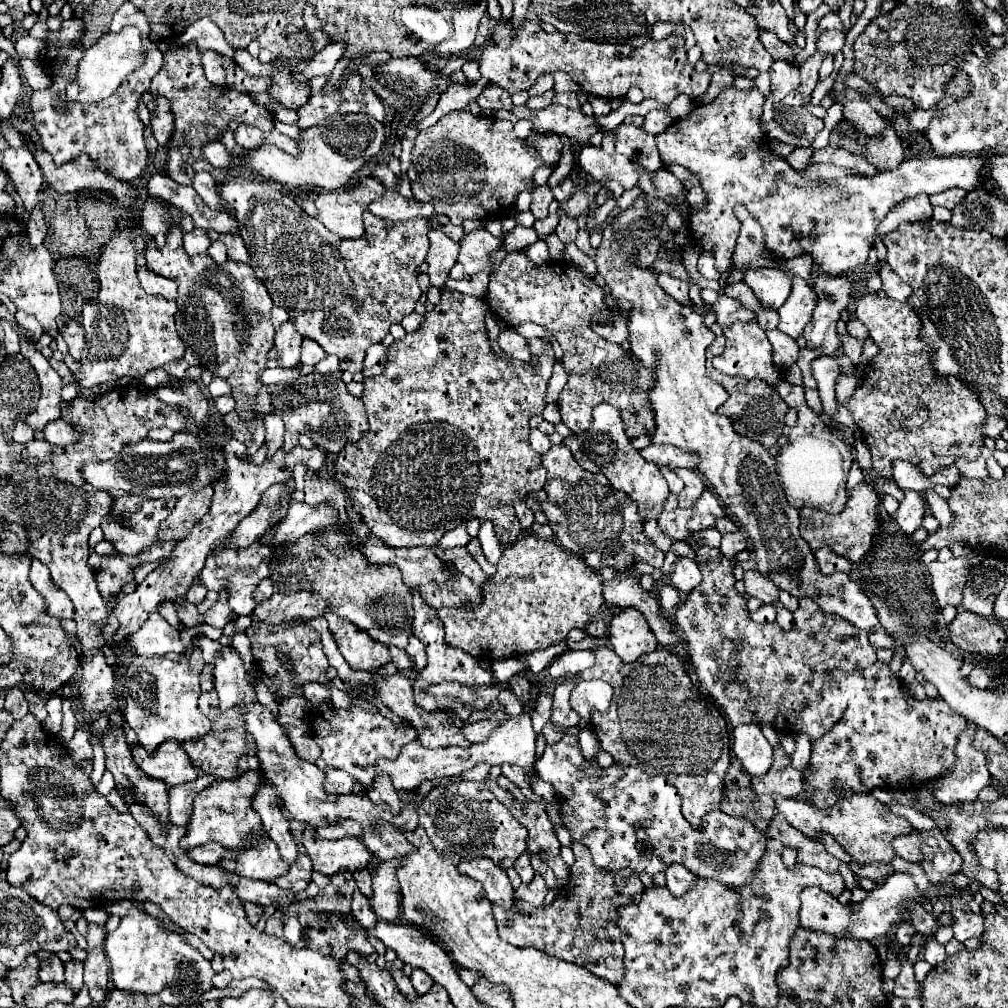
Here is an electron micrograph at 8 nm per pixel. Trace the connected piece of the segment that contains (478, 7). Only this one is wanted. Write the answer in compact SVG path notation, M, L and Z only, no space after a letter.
M484 1L456 11L454 17L452 17L454 37L440 43L436 47L436 53L438 55L460 55L460 53L468 51L472 47L472 39L474 39L476 29L478 29L478 21L484 13L486 13L486 3Z

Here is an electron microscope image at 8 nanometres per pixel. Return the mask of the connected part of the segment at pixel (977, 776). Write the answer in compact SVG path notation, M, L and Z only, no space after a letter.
M966 723L964 731L958 735L958 745L954 749L956 753L956 767L950 769L944 777L938 781L932 781L926 785L926 789L940 799L944 805L956 805L956 803L968 803L974 801L986 785L990 785L990 773L988 773L988 755L984 751L976 751L972 747L972 735L976 735L978 727L974 723Z

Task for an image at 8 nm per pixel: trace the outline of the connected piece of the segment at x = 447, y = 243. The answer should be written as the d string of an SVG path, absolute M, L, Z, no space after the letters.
M432 229L428 233L428 239L430 239L430 249L428 249L428 255L426 255L428 277L430 277L430 283L434 287L444 287L448 273L450 273L452 265L456 263L460 245L456 241L452 241L440 229Z

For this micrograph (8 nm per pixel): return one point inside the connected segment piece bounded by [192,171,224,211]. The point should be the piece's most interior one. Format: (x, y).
(204, 184)

